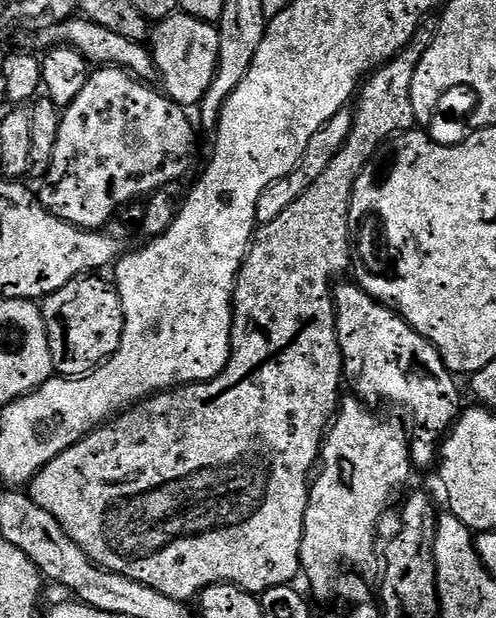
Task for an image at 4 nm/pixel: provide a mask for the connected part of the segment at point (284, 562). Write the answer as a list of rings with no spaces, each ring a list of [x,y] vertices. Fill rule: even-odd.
[[[430,22],[423,23],[419,27],[418,33],[407,42],[405,48],[398,53],[397,56],[392,57],[386,64],[376,72],[371,72],[368,79],[361,85],[360,99],[357,101],[358,108],[354,112],[354,125],[348,134],[348,138],[344,142],[344,146],[339,152],[334,155],[332,162],[328,162],[328,166],[324,170],[324,174],[320,174],[320,178],[316,178],[316,182],[312,182],[312,186],[308,186],[308,190],[304,190],[304,194],[300,194],[300,198],[296,198],[296,202],[292,202],[292,206],[288,206],[288,210],[284,210],[284,214],[280,214],[280,218],[272,218],[272,222],[261,225],[255,231],[254,238],[250,246],[250,251],[246,253],[246,261],[242,263],[242,268],[238,272],[238,281],[234,284],[234,321],[232,322],[232,330],[230,331],[230,357],[224,366],[224,370],[215,380],[201,380],[198,384],[183,384],[180,388],[172,388],[164,392],[159,392],[153,396],[149,396],[146,400],[141,400],[140,403],[134,405],[133,408],[127,408],[124,412],[119,412],[117,416],[106,421],[101,428],[96,428],[89,432],[87,436],[80,442],[76,442],[68,450],[64,450],[64,454],[60,454],[56,458],[52,458],[52,462],[48,462],[48,466],[36,473],[34,479],[29,481],[28,495],[31,500],[36,502],[36,506],[40,506],[44,510],[48,510],[48,514],[52,514],[56,518],[56,522],[60,522],[60,526],[65,532],[70,535],[70,540],[76,542],[76,546],[80,546],[80,550],[84,554],[88,554],[88,558],[93,560],[100,568],[107,568],[109,572],[119,572],[122,576],[132,578],[136,582],[146,584],[149,588],[155,588],[160,594],[164,594],[173,600],[181,600],[183,602],[190,602],[190,599],[197,597],[206,588],[210,588],[213,584],[235,584],[236,587],[244,589],[245,592],[252,592],[261,594],[270,588],[275,588],[281,584],[290,584],[294,582],[297,576],[300,576],[300,569],[302,566],[302,531],[304,530],[304,514],[308,506],[308,498],[310,497],[310,484],[308,477],[315,471],[316,465],[320,460],[320,453],[322,451],[322,441],[340,408],[340,395],[338,396],[338,387],[341,389],[344,384],[344,377],[342,374],[342,351],[338,345],[338,318],[336,309],[334,307],[334,297],[332,289],[339,279],[338,276],[342,271],[349,269],[352,264],[352,225],[350,223],[350,203],[352,202],[352,194],[356,186],[356,178],[360,178],[360,174],[364,170],[364,166],[368,166],[368,162],[376,155],[378,149],[383,144],[394,139],[399,134],[405,134],[415,127],[416,121],[414,118],[414,111],[412,110],[412,78],[416,66],[420,66],[420,58],[424,58],[424,54],[428,50],[428,46],[432,46],[434,41],[434,33],[436,31],[435,25]]]

